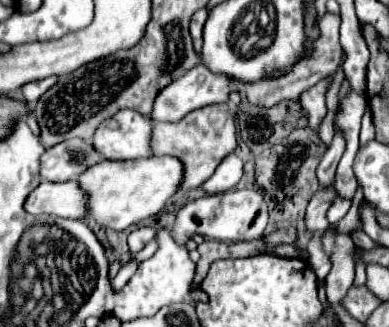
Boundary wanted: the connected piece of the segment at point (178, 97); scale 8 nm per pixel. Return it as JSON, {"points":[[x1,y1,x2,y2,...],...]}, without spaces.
{"points":[[198,64,198,66,194,66,194,70,186,72,182,78,178,78,178,82,172,82,170,86,166,86,166,90,160,90,150,116,154,118,154,122,178,122,178,120,182,120,182,116,186,116,192,110,198,110,198,108,204,108,210,104,228,102,230,92,232,92,232,88,230,88,230,80,226,76,210,74,210,70,206,70,206,66]]}

